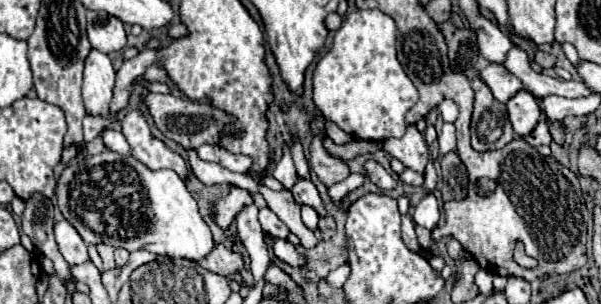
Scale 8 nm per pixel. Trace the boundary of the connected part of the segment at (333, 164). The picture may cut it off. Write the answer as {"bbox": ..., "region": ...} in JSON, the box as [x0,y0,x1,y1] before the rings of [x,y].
{"bbox":[309,138,349,188],"region":[[[313,138],[313,142],[309,144],[309,154],[311,154],[311,170],[327,188],[349,176],[349,168],[343,164],[343,160],[333,158],[323,148],[323,142],[319,138]]]}

